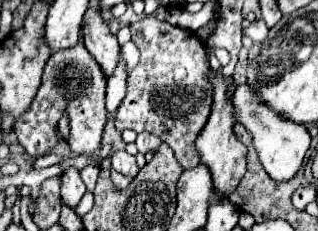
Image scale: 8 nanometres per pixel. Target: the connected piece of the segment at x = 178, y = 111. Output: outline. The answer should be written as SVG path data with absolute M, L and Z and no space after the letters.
M146 16L142 20L130 24L130 32L132 32L132 40L138 44L140 62L128 74L128 92L126 92L118 112L116 112L114 124L120 132L130 128L134 132L156 134L174 150L174 154L184 170L194 168L200 164L200 154L194 146L194 140L200 134L202 126L206 124L206 118L210 116L210 106L212 106L212 86L206 78L206 74L210 70L206 46L198 38L196 32L186 30L186 28L178 28L178 26L170 26L168 22L158 20L156 16Z

